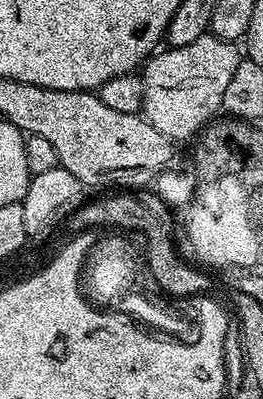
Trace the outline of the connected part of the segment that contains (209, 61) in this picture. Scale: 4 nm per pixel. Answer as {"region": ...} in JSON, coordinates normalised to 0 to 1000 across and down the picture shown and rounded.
{"region":[[[795,78],[715,115],[631,118],[589,130],[532,183],[548,208],[540,283],[555,301],[665,356],[734,346],[817,301],[844,268],[852,228],[924,148],[894,105],[837,98]]]}

